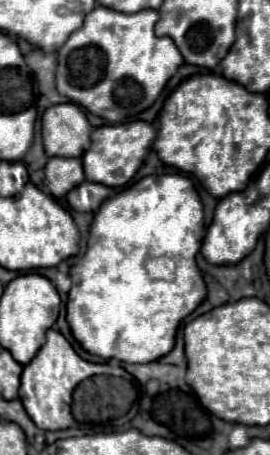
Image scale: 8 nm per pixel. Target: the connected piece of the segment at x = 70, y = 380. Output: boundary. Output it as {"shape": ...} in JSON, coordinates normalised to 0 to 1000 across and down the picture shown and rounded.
{"shape":[[[178,725],[163,760],[141,769],[141,778],[119,787],[111,800],[81,813],[81,844],[74,844],[74,879],[89,888],[96,910],[119,919],[119,927],[156,945],[244,945],[289,936],[281,923],[259,910],[259,884],[267,884],[267,857],[289,840],[311,831],[333,831],[348,822],[407,822],[407,826],[452,829],[489,835],[493,829],[459,809],[407,804],[407,800],[333,800],[311,787],[296,787],[259,752],[215,730]]]}

